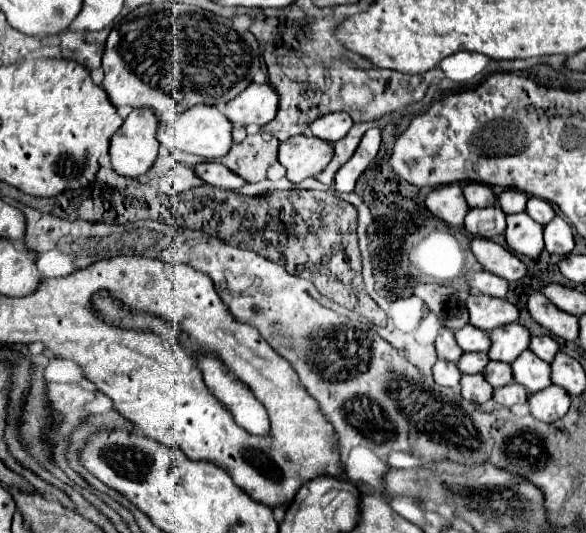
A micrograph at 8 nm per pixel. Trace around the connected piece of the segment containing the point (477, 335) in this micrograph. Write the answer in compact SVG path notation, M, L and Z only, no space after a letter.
M469 324L455 332L455 340L465 352L489 352L489 348L491 348L489 332L469 326Z

